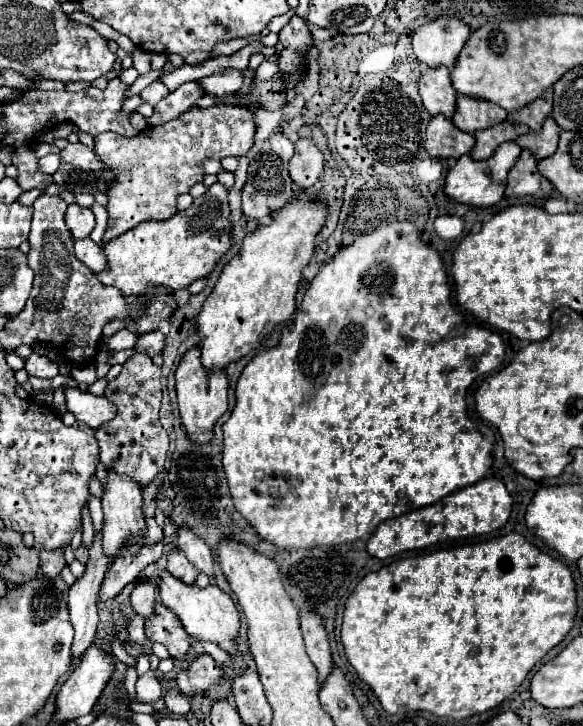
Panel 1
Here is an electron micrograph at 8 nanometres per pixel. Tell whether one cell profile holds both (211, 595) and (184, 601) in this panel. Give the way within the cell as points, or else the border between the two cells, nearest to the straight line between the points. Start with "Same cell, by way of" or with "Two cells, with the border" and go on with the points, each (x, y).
Same cell, by way of (189, 600)

